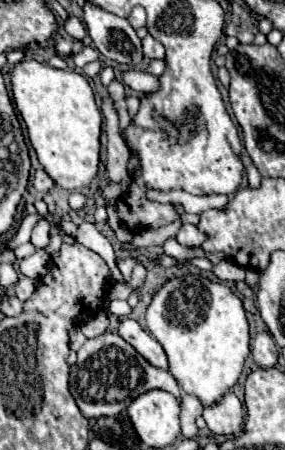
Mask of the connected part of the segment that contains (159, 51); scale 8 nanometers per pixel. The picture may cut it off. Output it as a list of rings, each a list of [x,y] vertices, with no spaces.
[[[146,35],[146,37],[142,39],[142,45],[144,45],[144,55],[146,55],[148,59],[164,59],[164,55],[166,55],[164,45],[158,43],[152,35]]]

